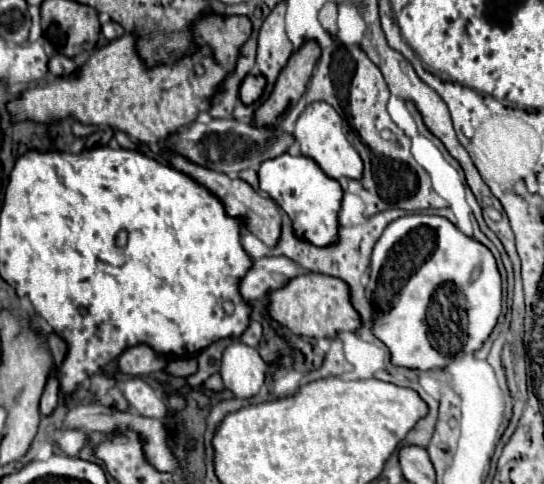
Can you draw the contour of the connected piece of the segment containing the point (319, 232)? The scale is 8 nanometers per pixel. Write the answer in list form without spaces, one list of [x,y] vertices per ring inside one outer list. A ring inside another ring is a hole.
[[[282,154],[266,160],[260,170],[260,190],[264,190],[276,204],[292,218],[298,236],[306,238],[314,246],[328,246],[338,240],[338,210],[342,200],[342,188],[338,180],[326,176],[322,168],[308,156]]]

